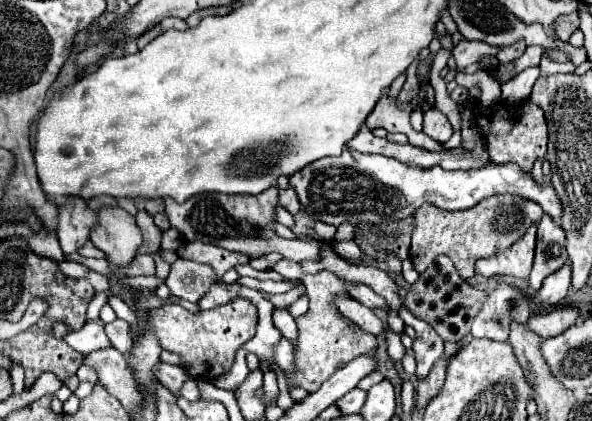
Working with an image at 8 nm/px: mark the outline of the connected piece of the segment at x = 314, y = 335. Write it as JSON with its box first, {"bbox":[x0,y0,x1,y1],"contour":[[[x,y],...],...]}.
{"bbox":[272,258,377,392],"contour":[[[287,258],[281,259],[272,268],[287,280],[302,279],[309,297],[309,312],[297,318],[299,326],[299,348],[297,348],[297,374],[287,374],[287,382],[293,386],[301,386],[307,392],[315,392],[327,378],[331,378],[341,366],[351,362],[361,354],[369,354],[369,350],[377,348],[377,340],[373,334],[363,332],[359,326],[347,322],[347,318],[339,316],[333,308],[337,292],[347,292],[347,282],[341,282],[333,272],[317,272],[304,274],[300,265]]]}

